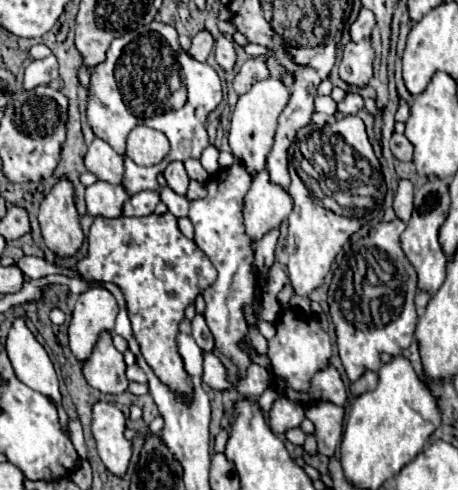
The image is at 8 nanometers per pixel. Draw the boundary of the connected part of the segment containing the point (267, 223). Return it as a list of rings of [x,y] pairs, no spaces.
[[[268,170],[256,172],[244,198],[244,226],[248,236],[258,242],[268,230],[282,224],[292,212],[292,196],[268,180]]]

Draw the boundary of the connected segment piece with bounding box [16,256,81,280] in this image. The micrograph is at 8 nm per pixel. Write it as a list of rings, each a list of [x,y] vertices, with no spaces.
[[[24,256],[20,262],[16,262],[16,266],[32,280],[50,276],[50,274],[62,274],[69,278],[81,278],[80,274],[68,268],[56,266],[46,262],[44,258],[34,258],[34,256]]]

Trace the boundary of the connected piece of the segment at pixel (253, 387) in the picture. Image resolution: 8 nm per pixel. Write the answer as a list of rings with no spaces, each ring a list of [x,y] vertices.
[[[252,364],[246,372],[246,378],[238,382],[238,392],[246,398],[258,398],[272,384],[272,374],[268,368]]]

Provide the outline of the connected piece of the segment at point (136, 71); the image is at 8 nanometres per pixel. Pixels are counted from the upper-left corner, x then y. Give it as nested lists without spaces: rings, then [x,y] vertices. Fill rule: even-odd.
[[[152,20],[152,24],[140,26],[112,40],[104,62],[90,72],[86,122],[98,138],[108,142],[120,156],[124,156],[126,174],[122,186],[128,194],[158,190],[160,186],[156,176],[164,172],[172,160],[184,162],[188,158],[200,158],[202,150],[208,146],[206,120],[222,102],[222,80],[214,68],[210,68],[208,78],[208,64],[192,64],[188,60],[192,58],[180,48],[176,28]],[[196,80],[202,84],[196,84]],[[138,124],[156,128],[170,140],[170,154],[156,166],[142,168],[126,156],[126,136]]]

